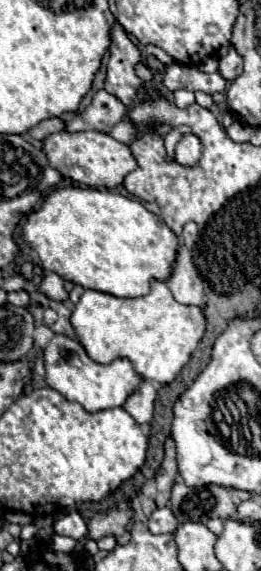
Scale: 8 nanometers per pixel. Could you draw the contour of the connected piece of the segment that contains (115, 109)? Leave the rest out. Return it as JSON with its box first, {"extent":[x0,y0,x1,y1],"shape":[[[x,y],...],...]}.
{"extent":[67,91,127,133],"shape":[[[97,91],[91,105],[79,113],[71,123],[67,123],[69,133],[79,133],[79,131],[99,131],[99,133],[109,133],[115,123],[123,121],[127,113],[127,107],[107,91]]]}

